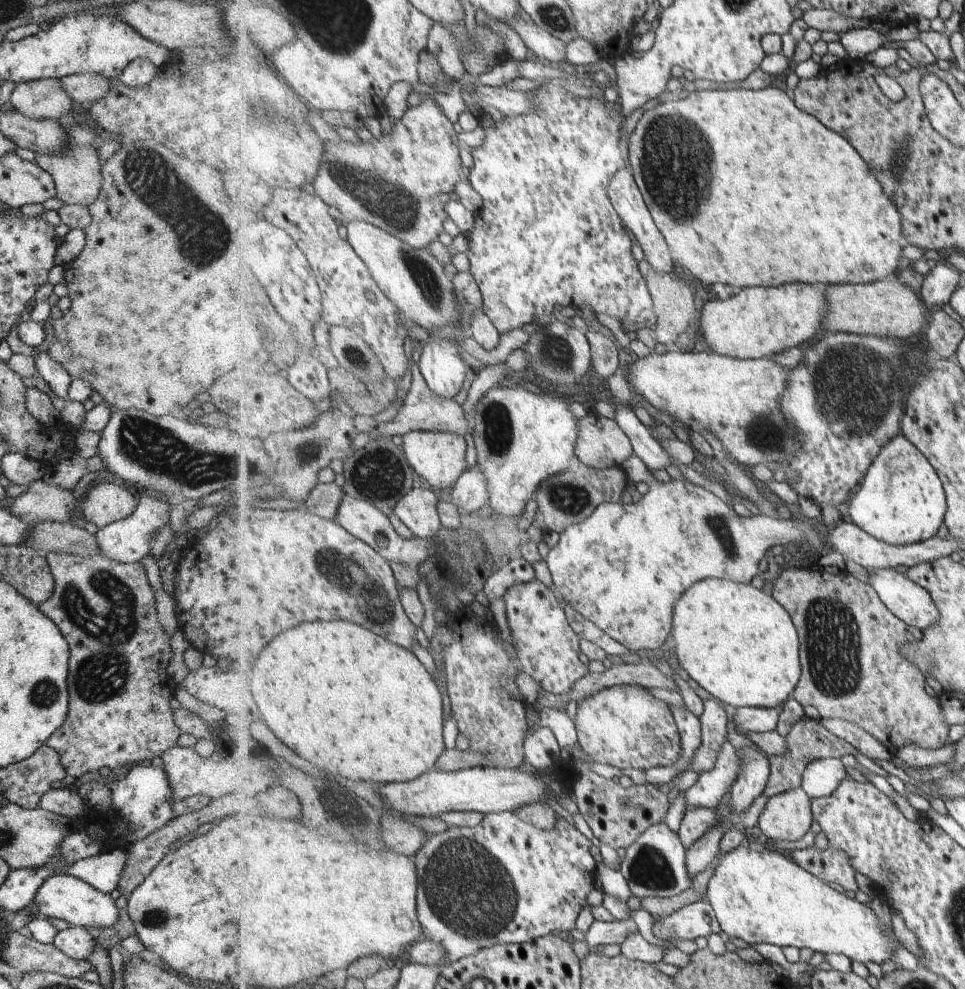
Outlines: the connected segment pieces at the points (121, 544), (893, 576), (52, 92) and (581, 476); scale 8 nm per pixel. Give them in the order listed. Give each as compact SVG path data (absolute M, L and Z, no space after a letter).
M141 496L138 499L135 510L127 518L112 522L103 528L97 529L94 540L98 552L102 557L117 561L118 563L134 563L142 556L149 553L149 538L153 530L161 528L168 522L168 513L172 501L160 497Z
M871 569L869 570L869 584L876 588L877 594L883 602L893 611L903 622L912 627L917 627L924 631L930 626L936 625L941 618L941 611L934 601L932 594L915 581L911 580L901 569Z
M58 78L17 83L7 105L33 120L58 120L61 116L72 114L71 98L65 94Z
M581 464L578 469L560 472L548 478L536 492L538 511L535 526L541 532L564 533L571 525L579 524L591 517L594 510L604 502L621 503L629 486L628 474L619 468L596 469Z

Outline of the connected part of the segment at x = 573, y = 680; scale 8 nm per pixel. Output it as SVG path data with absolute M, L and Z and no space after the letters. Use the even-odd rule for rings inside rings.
M535 578L531 582L510 586L503 598L520 670L531 676L544 690L565 695L577 684L577 680L589 672L582 652L583 640L568 621L559 595Z

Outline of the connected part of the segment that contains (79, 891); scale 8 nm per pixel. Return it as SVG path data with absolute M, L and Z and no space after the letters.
M67 874L48 876L37 887L32 902L40 917L60 918L71 927L76 926L86 930L105 928L113 925L117 920L115 903L109 899L109 895L97 892L92 886Z

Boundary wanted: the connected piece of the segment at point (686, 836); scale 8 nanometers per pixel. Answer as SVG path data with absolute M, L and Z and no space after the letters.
M691 807L687 809L680 821L678 830L684 847L687 850L690 849L694 843L705 836L705 833L709 832L709 829L716 827L719 823L720 816L716 809L707 807Z

